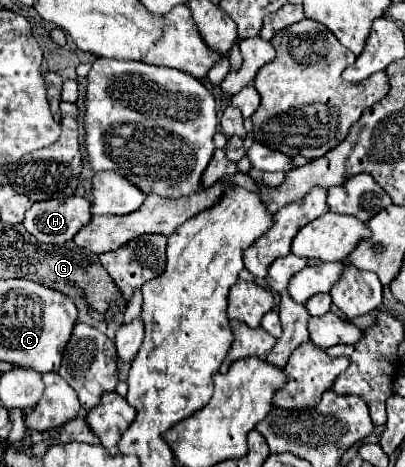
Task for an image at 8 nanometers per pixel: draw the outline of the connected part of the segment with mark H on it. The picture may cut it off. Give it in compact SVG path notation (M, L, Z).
M69 196L65 200L45 200L33 204L23 220L23 226L41 242L63 244L71 240L85 222L89 222L89 200Z

